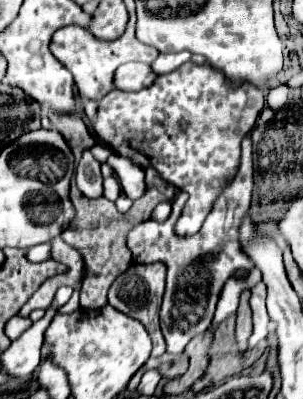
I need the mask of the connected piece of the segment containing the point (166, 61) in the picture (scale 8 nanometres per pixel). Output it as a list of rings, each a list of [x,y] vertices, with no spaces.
[[[180,51],[180,53],[170,53],[170,55],[158,55],[158,59],[152,63],[152,69],[162,75],[162,73],[172,73],[174,69],[178,69],[182,63],[190,61],[192,53],[190,51]]]

